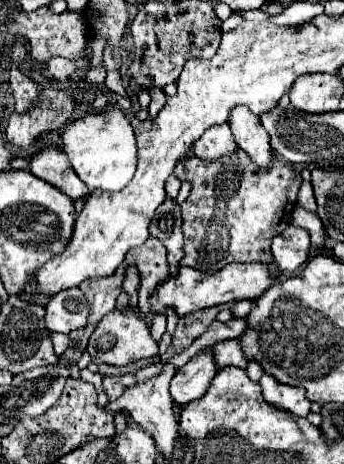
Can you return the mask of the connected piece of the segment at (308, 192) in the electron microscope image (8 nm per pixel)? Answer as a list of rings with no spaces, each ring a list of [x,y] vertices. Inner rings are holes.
[[[302,181],[300,191],[298,191],[298,205],[304,207],[304,209],[308,209],[308,211],[316,211],[316,199],[314,199],[310,181]]]

